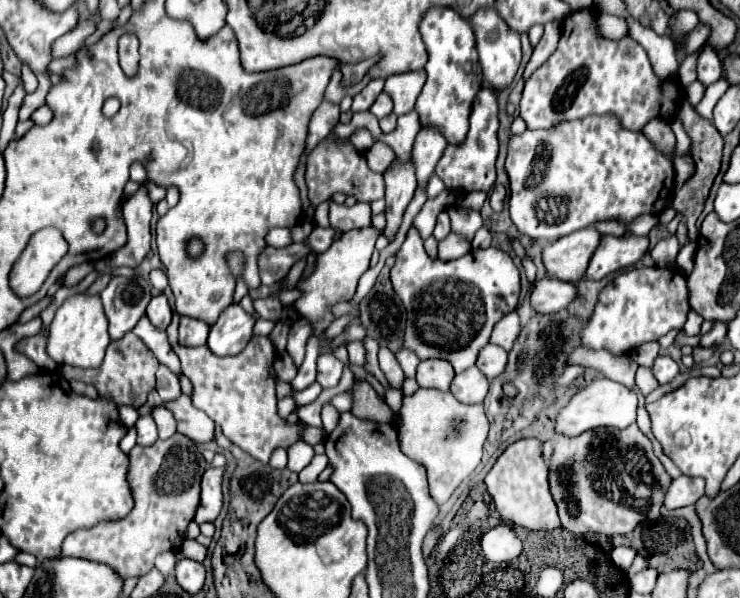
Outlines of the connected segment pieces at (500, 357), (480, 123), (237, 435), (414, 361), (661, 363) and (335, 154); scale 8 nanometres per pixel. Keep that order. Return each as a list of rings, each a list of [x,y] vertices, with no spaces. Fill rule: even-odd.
[[[485,344],[481,348],[481,354],[477,354],[477,362],[475,366],[487,376],[487,378],[495,378],[497,374],[503,372],[507,362],[507,352],[497,346],[497,344]]]
[[[491,86],[481,88],[477,94],[477,100],[473,100],[471,116],[469,116],[469,134],[465,136],[465,142],[453,146],[449,144],[437,162],[437,176],[445,182],[447,188],[453,190],[463,190],[463,192],[473,192],[473,190],[483,190],[489,192],[493,182],[495,182],[495,160],[499,152],[497,144],[497,128],[499,128],[499,104],[497,104],[497,94],[493,94]]]
[[[173,320],[167,328],[169,342],[173,344],[175,354],[181,360],[183,374],[191,380],[193,394],[191,402],[195,408],[203,410],[215,424],[221,426],[223,434],[239,446],[243,452],[251,454],[259,462],[267,464],[275,448],[289,448],[301,440],[301,428],[305,422],[293,426],[277,412],[277,394],[275,394],[275,346],[267,336],[253,336],[245,350],[237,356],[215,356],[207,345],[185,347],[177,342],[177,322]]]
[[[405,348],[399,350],[399,352],[395,354],[395,358],[397,358],[397,362],[401,364],[405,376],[407,376],[407,378],[415,378],[415,368],[417,368],[417,364],[419,364],[419,358],[417,358],[411,350],[405,350]]]
[[[657,356],[653,364],[653,374],[659,380],[659,384],[671,382],[677,376],[677,372],[679,372],[679,366],[671,356]]]
[[[333,134],[327,136],[307,158],[305,182],[309,190],[309,202],[317,208],[321,202],[329,200],[335,192],[345,192],[347,196],[355,196],[359,202],[373,202],[385,196],[385,184],[381,174],[373,174],[367,166],[363,154],[359,154],[351,144],[335,144]]]

